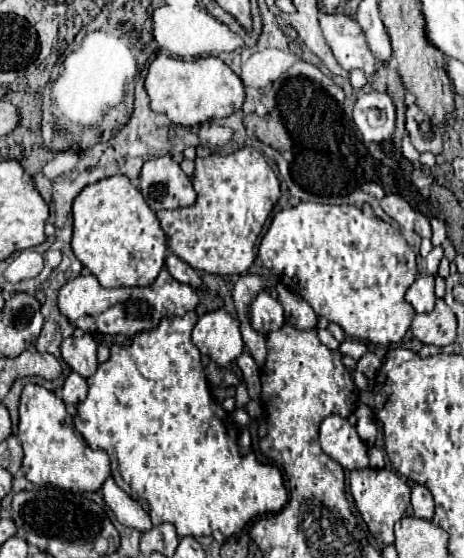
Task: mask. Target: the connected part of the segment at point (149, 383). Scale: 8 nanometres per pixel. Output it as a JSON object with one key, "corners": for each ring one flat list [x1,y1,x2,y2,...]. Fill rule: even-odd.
{"corners":[[194,311,184,317,162,317,156,329,138,333,128,347,114,343,110,359,88,377,88,395,76,407,74,425,92,449,108,453,116,485,146,507,154,525,172,523,180,537,202,537,216,529,224,535,234,535,254,517,278,511,286,503,286,487,282,473,274,465,258,463,254,453,248,457,238,453,228,417,222,415,220,419,216,413,220,405,210,393,200,351,190,341,196,321]]}

